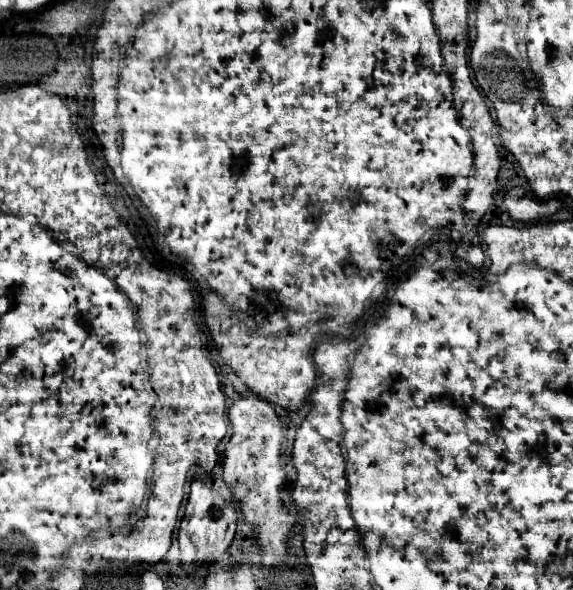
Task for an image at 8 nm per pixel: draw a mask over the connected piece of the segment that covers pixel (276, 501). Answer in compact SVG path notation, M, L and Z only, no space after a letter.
M254 393L240 395L234 401L228 409L228 421L232 425L232 437L224 449L224 481L234 489L234 499L242 503L242 519L256 529L258 543L264 549L260 565L266 573L274 567L292 567L294 563L286 559L286 541L296 519L284 511L280 499L280 485L286 479L286 471L280 465L286 439L284 421L270 401Z

